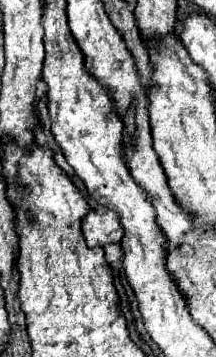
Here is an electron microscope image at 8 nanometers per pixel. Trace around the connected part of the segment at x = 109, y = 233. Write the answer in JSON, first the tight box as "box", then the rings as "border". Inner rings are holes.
{"box":[81,211,123,247],"border":[[[89,211],[81,219],[81,231],[89,247],[105,247],[123,239],[123,227],[113,211]]]}

